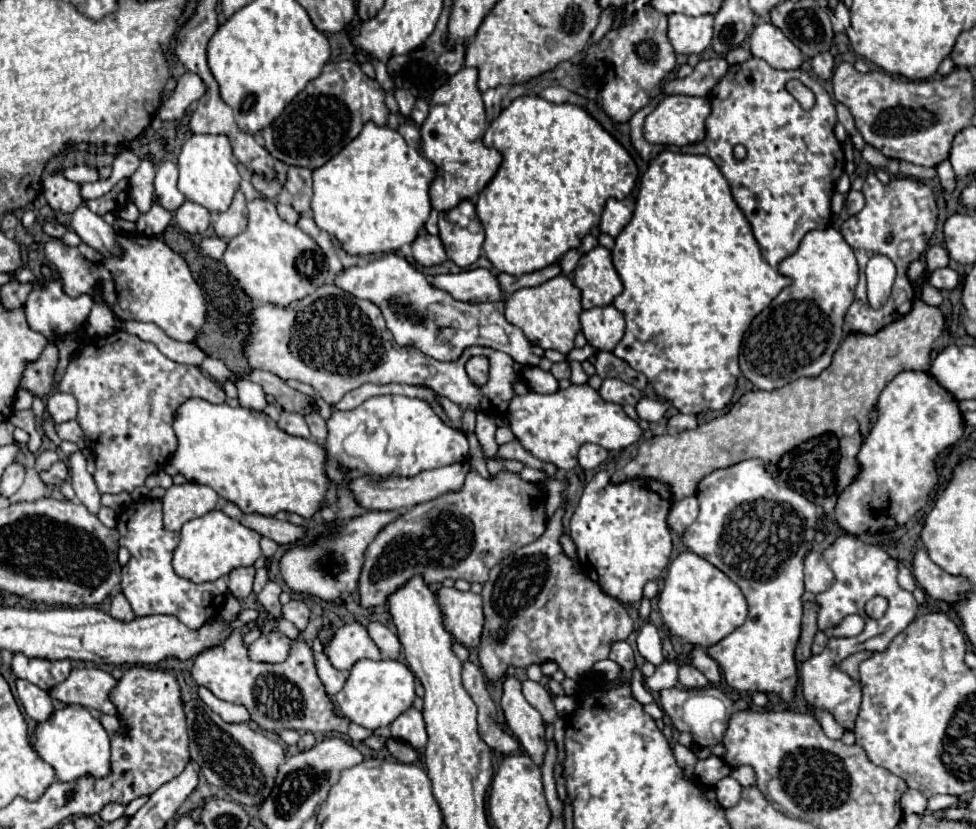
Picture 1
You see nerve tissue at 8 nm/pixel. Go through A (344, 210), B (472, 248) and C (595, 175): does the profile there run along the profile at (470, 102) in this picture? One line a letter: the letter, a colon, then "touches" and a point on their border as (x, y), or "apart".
A: touches (432, 177)
B: touches (457, 204)
C: touches (496, 150)

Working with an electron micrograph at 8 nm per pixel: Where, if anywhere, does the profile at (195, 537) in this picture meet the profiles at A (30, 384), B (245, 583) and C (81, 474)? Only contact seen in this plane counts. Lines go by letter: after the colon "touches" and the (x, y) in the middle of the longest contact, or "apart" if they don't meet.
A: apart
B: touches (236, 568)
C: apart

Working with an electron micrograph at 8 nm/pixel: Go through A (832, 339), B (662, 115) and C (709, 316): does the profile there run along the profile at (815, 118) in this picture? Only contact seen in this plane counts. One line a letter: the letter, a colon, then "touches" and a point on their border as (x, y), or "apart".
A: touches (800, 243)
B: touches (704, 125)
C: touches (736, 203)

